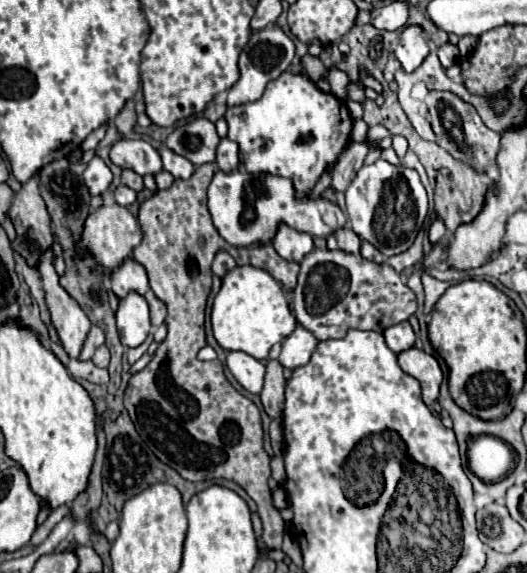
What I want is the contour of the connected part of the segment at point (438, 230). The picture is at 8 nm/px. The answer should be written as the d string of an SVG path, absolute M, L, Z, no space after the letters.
M437 218L437 220L431 224L431 230L429 230L429 240L431 240L431 244L437 244L437 242L443 238L445 232L447 232L447 228L445 228L443 220Z

